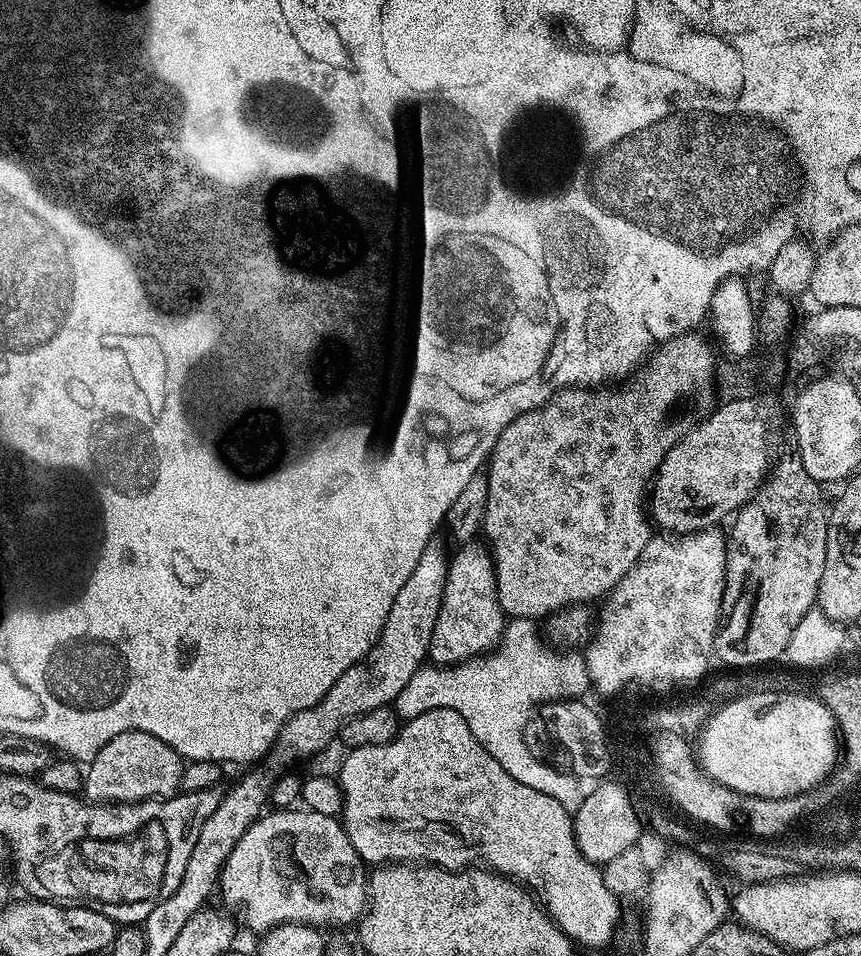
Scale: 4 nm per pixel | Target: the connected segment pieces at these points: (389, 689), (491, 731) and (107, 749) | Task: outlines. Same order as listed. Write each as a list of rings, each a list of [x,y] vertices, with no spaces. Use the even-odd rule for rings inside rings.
[[[440,538],[433,540],[422,552],[414,574],[406,580],[406,586],[398,592],[394,606],[386,618],[384,632],[376,640],[367,657],[358,661],[314,706],[295,712],[280,727],[274,741],[274,753],[284,764],[316,756],[331,740],[335,741],[347,720],[366,714],[370,710],[387,708],[396,701],[415,672],[429,659],[428,647],[432,644],[434,622],[438,622],[438,610],[442,606],[442,594],[448,581],[450,556],[444,553]]]
[[[519,618],[509,619],[504,629],[502,642],[497,644],[493,651],[484,655],[484,664],[476,664],[476,668],[472,668],[472,672],[461,672],[460,670],[460,676],[456,676],[456,688],[448,688],[448,700],[452,700],[452,708],[458,710],[462,714],[462,718],[466,718],[466,726],[470,726],[470,734],[474,734],[474,738],[478,738],[480,745],[482,745],[489,754],[494,758],[498,758],[499,764],[502,765],[502,770],[506,770],[506,774],[510,774],[510,778],[518,778],[518,782],[522,782],[522,786],[531,786],[534,790],[542,790],[542,794],[550,794],[550,798],[554,798],[554,802],[558,802],[567,812],[574,814],[582,806],[582,802],[586,795],[586,788],[580,785],[583,784],[581,777],[573,776],[571,771],[565,770],[563,767],[560,769],[555,768],[552,764],[547,764],[542,757],[535,756],[535,754],[528,749],[528,736],[524,733],[524,719],[526,719],[536,707],[537,711],[541,706],[551,704],[553,700],[583,697],[585,695],[583,692],[586,690],[589,691],[590,688],[588,672],[584,668],[583,659],[576,658],[576,660],[571,660],[570,657],[563,656],[560,652],[555,652],[555,650],[560,651],[555,647],[552,647],[553,649],[547,648],[536,626],[538,626],[536,620],[522,620]]]
[[[123,732],[110,738],[87,765],[82,792],[89,801],[113,804],[137,804],[139,800],[167,798],[181,791],[184,766],[182,757],[152,734]]]

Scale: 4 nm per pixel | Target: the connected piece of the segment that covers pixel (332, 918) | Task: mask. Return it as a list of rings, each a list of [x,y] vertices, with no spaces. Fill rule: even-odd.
[[[272,810],[267,814],[261,815],[259,820],[255,820],[246,830],[246,834],[242,834],[242,838],[238,838],[238,846],[234,846],[234,850],[230,850],[230,858],[226,858],[224,867],[220,869],[220,879],[218,881],[218,896],[224,899],[224,904],[237,917],[238,915],[244,919],[244,924],[250,931],[255,934],[263,934],[269,932],[276,924],[310,924],[313,928],[327,930],[327,928],[344,928],[347,924],[355,925],[360,917],[364,915],[368,901],[370,899],[370,884],[366,879],[365,865],[362,863],[360,855],[354,850],[354,846],[350,842],[350,838],[344,833],[343,823],[335,816],[327,816],[326,814],[318,814],[317,812],[309,812],[307,810]]]

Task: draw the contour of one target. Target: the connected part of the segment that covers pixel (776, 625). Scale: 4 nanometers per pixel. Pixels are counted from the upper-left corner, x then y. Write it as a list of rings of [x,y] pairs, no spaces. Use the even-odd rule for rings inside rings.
[[[789,450],[778,460],[755,496],[736,513],[732,536],[730,532],[733,545],[745,544],[752,551],[752,573],[744,584],[744,593],[737,598],[732,613],[729,616],[727,613],[716,633],[715,655],[722,663],[729,664],[727,667],[732,670],[752,670],[757,666],[768,666],[787,653],[788,643],[798,622],[802,622],[808,609],[816,604],[822,570],[826,566],[830,512],[826,504],[824,508],[825,489],[817,480],[810,478],[810,474],[806,474],[806,466],[802,466],[799,452]]]

